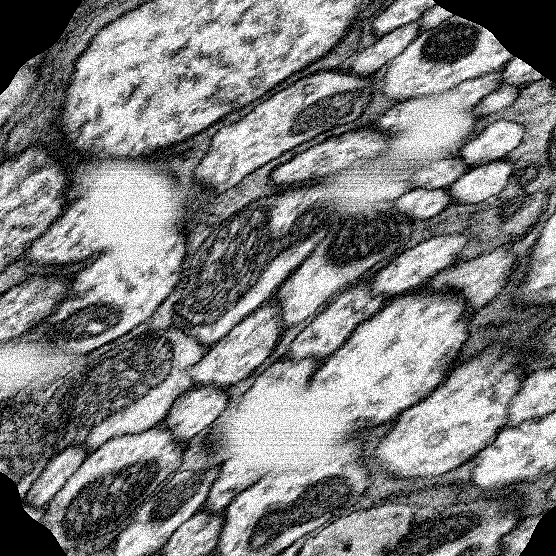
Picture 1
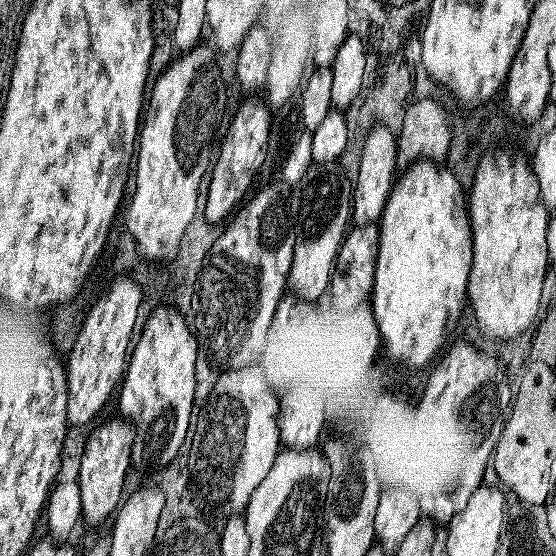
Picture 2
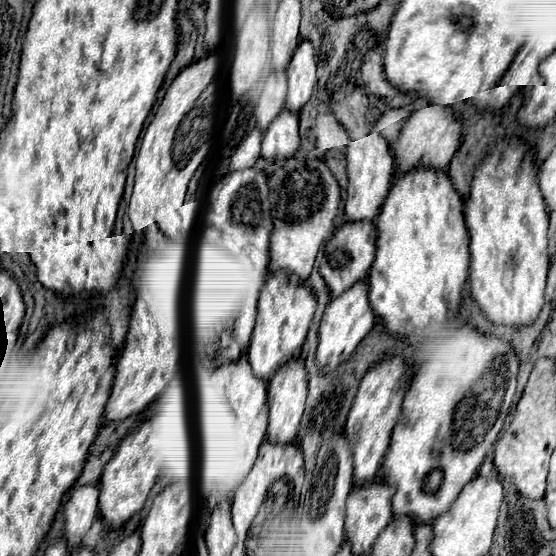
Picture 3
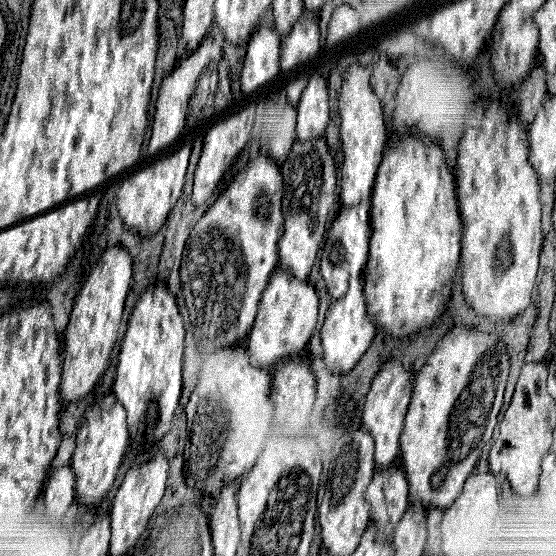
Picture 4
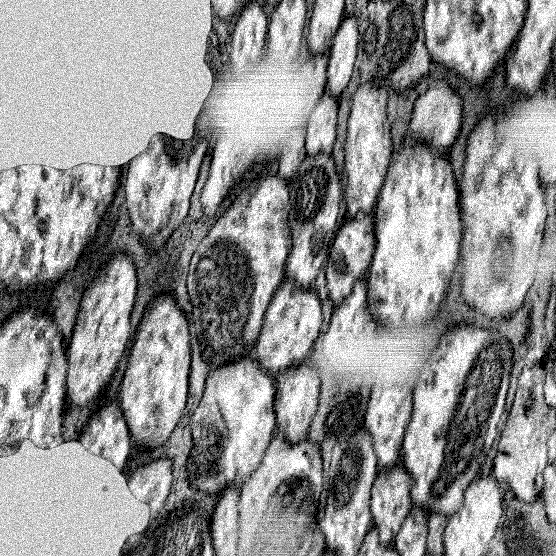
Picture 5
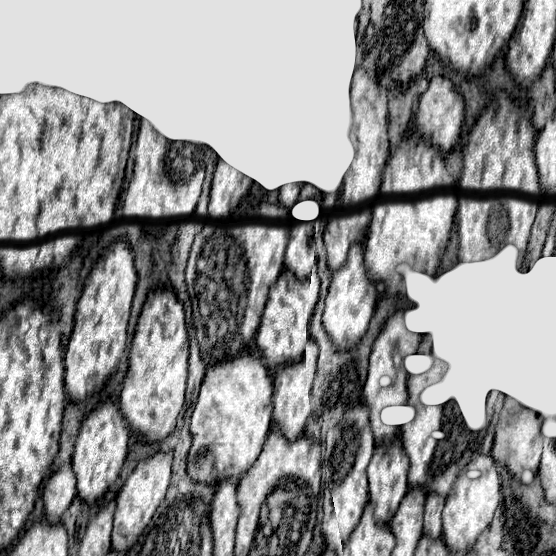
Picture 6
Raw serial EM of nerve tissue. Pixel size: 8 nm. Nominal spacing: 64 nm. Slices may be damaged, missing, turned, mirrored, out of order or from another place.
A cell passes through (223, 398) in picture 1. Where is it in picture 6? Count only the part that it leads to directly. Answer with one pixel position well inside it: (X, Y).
(296, 387)

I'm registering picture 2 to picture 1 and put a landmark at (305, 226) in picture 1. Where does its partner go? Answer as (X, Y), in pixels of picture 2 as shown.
(272, 242)

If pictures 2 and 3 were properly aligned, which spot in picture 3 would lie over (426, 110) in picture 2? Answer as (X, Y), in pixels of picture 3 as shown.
(426, 120)

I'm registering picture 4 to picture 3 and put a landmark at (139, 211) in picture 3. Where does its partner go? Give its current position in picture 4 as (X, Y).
(131, 200)

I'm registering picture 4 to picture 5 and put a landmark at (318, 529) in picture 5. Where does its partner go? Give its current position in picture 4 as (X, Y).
(314, 521)

